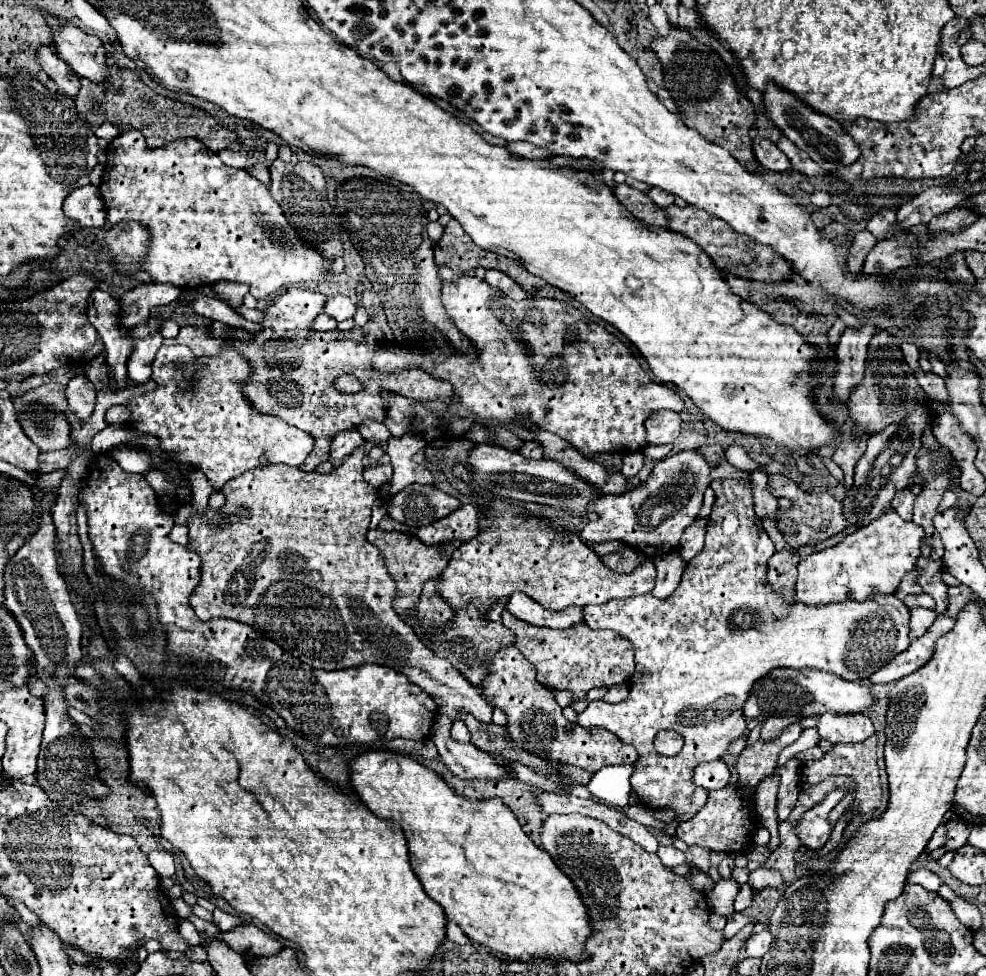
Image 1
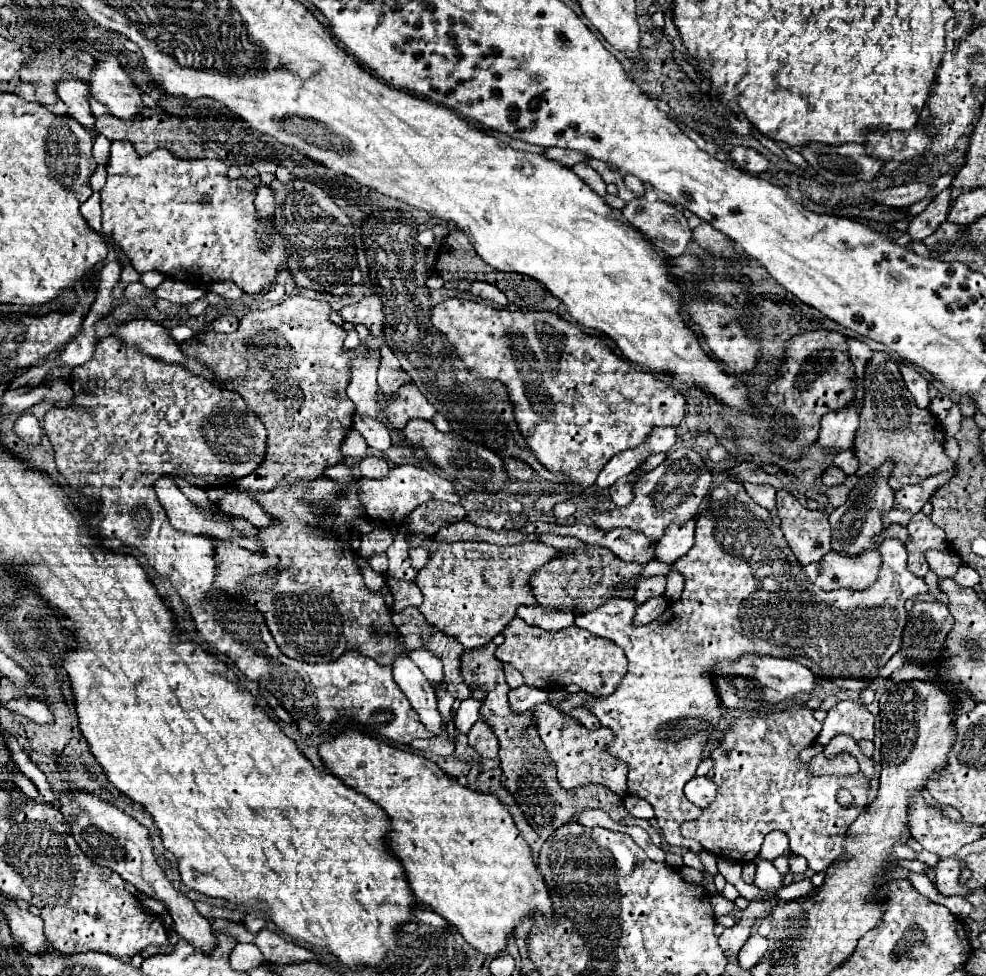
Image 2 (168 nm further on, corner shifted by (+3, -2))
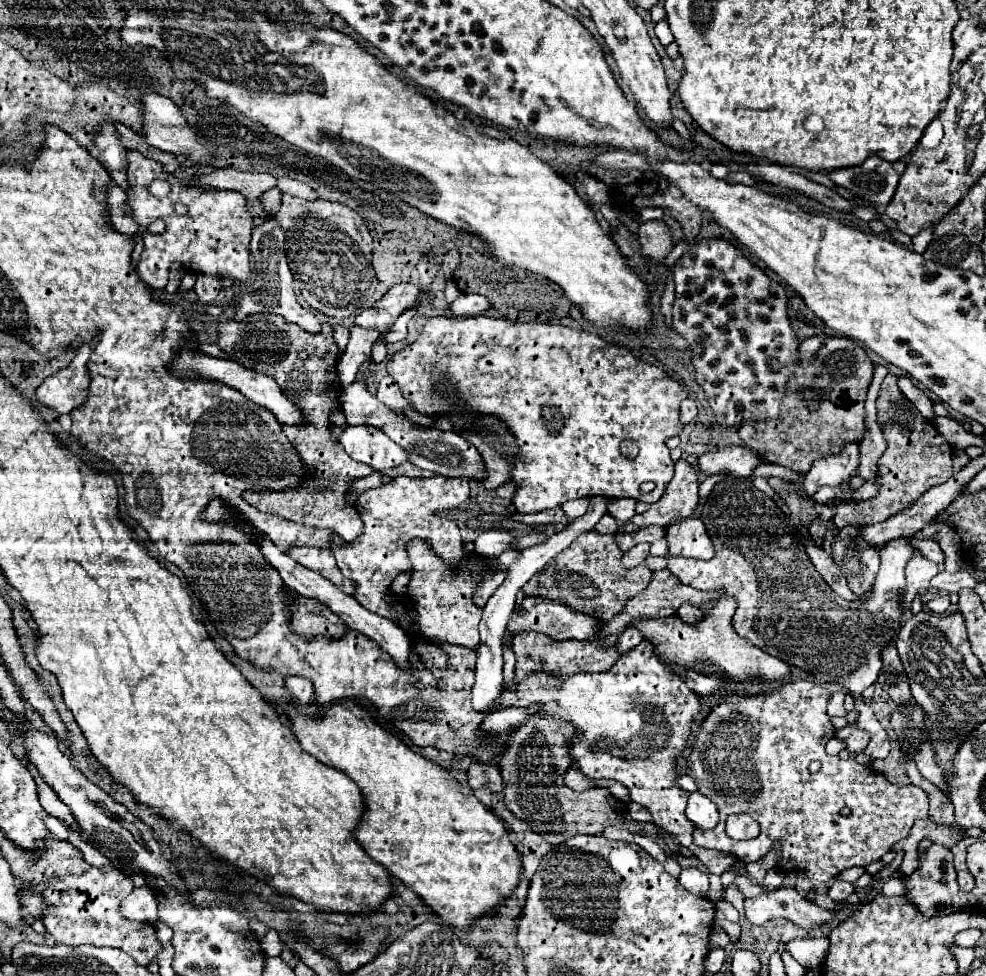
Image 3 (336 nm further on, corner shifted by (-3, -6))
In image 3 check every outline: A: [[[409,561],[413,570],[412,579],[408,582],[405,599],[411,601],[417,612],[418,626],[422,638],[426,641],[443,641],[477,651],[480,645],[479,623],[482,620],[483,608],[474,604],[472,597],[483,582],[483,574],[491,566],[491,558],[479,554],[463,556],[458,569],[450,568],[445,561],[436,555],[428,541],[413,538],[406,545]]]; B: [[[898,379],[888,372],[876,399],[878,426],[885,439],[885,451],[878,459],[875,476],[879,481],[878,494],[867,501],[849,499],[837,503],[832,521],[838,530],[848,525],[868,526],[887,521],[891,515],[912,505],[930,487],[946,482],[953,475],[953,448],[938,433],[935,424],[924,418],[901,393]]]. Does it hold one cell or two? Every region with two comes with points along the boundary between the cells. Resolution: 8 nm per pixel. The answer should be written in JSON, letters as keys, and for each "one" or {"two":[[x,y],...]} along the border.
{"A":"one","B":"one"}

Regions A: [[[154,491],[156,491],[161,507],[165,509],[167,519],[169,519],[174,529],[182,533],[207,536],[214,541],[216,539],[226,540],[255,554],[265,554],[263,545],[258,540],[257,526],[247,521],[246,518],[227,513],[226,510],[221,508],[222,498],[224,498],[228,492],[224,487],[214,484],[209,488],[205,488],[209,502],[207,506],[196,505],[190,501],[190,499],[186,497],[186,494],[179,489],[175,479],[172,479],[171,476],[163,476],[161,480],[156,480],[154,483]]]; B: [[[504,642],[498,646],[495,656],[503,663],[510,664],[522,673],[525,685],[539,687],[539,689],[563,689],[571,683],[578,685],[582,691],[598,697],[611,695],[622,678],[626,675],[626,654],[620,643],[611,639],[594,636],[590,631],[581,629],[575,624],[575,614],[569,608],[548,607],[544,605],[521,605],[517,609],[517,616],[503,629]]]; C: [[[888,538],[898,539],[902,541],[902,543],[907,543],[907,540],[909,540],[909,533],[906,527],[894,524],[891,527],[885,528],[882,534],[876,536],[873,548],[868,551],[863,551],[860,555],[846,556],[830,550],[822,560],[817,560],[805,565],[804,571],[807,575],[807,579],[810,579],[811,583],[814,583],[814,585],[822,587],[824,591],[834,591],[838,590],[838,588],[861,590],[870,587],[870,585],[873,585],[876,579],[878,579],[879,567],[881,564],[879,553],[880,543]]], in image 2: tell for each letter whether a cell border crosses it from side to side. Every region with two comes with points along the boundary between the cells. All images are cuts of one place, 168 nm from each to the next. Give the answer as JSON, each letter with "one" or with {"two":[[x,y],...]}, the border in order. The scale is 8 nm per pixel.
{"A":"one","B":{"two":[[516,616],[519,616],[528,624],[552,632],[574,624]]},"C":"one"}

